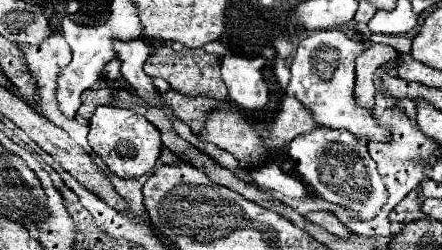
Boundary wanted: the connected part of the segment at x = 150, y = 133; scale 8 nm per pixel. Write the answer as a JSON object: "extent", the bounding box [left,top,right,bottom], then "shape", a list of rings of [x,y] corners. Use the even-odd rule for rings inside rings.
{"extent":[89,107,161,179],"shape":[[[97,107],[91,121],[89,121],[89,145],[93,151],[107,163],[109,171],[117,177],[129,179],[129,177],[141,177],[149,173],[159,159],[161,151],[161,133],[155,125],[145,121],[145,117],[137,115],[129,109],[117,109],[117,107]]]}

